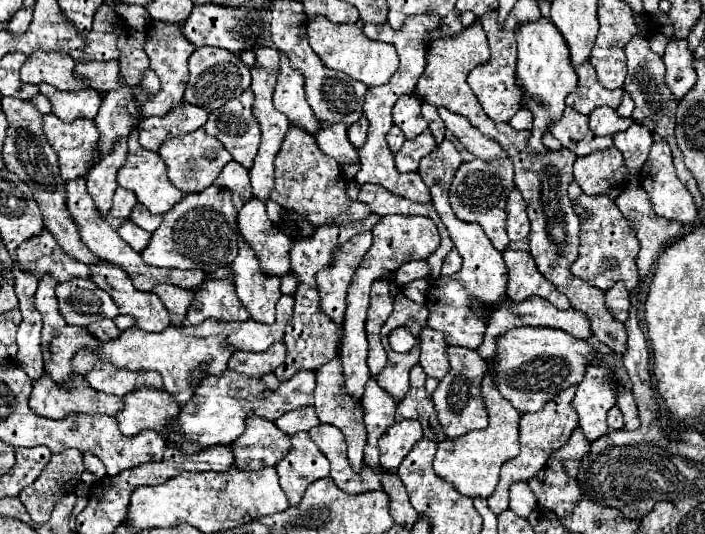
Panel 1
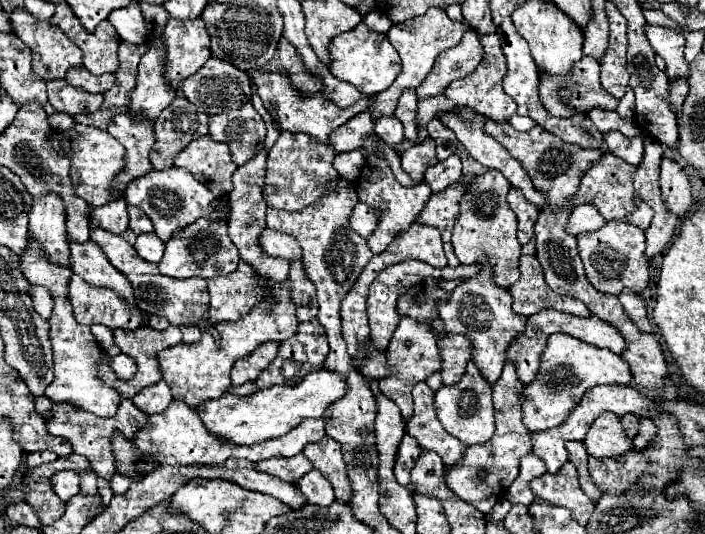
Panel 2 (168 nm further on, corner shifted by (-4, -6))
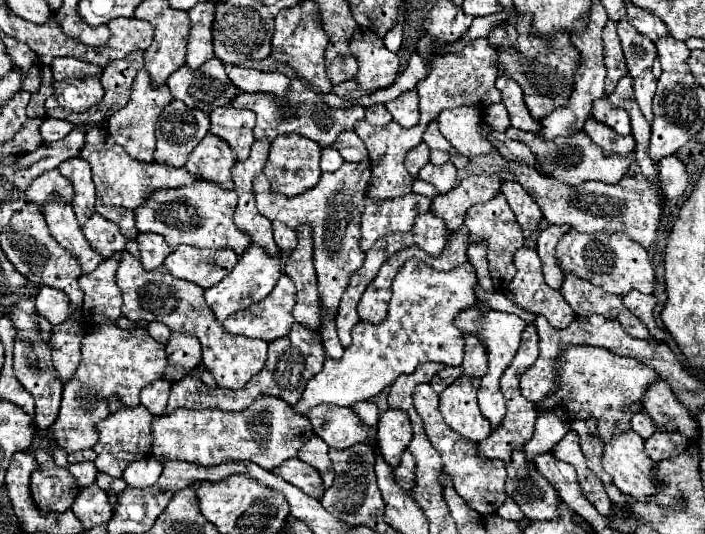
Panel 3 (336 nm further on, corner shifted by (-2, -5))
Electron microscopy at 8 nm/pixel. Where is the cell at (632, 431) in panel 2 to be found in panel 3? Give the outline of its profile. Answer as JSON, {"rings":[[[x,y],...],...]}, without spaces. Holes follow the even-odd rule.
{"rings":[[[635,413],[635,415],[633,415],[633,419],[631,419],[631,429],[633,429],[637,435],[641,435],[643,439],[647,439],[647,437],[655,431],[651,419],[649,419],[645,413]]]}

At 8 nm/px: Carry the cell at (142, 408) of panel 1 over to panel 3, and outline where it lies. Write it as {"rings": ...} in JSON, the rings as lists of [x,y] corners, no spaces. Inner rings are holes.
{"rings":[[[259,397],[249,409],[239,413],[175,409],[169,415],[155,417],[151,433],[151,455],[161,463],[177,459],[211,467],[225,461],[253,461],[267,471],[297,457],[301,445],[313,435],[309,419],[293,413],[291,407],[277,397]]]}

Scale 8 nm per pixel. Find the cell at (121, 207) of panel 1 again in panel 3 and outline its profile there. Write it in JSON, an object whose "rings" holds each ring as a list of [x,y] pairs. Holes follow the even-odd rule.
{"rings":[[[93,213],[91,219],[85,225],[81,225],[81,231],[91,243],[91,247],[103,257],[111,257],[117,251],[125,249],[127,239],[119,233],[121,229],[117,229],[117,223],[101,217],[99,213]]]}

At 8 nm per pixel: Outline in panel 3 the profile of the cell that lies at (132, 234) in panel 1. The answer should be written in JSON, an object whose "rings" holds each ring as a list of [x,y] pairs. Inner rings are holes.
{"rings":[[[139,233],[137,245],[139,245],[139,253],[141,253],[141,263],[149,271],[161,267],[165,257],[171,251],[169,245],[165,243],[165,239],[157,233]]]}

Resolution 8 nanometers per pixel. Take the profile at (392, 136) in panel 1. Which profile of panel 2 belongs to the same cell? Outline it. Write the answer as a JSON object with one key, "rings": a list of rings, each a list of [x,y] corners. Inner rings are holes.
{"rings":[[[381,116],[381,118],[377,118],[373,130],[389,146],[397,146],[403,140],[403,126],[401,126],[401,122],[395,116]]]}

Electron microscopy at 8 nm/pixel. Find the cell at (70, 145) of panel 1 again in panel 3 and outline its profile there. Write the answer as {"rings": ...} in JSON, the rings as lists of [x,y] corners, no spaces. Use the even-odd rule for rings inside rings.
{"rings":[[[93,127],[85,133],[85,145],[79,157],[91,165],[97,199],[109,207],[137,209],[153,189],[161,189],[161,187],[169,189],[169,187],[179,187],[179,185],[191,185],[193,181],[197,181],[197,177],[189,175],[183,167],[175,169],[169,165],[159,165],[155,161],[143,163],[137,159],[131,159],[125,153],[125,149],[121,149],[101,127]]]}

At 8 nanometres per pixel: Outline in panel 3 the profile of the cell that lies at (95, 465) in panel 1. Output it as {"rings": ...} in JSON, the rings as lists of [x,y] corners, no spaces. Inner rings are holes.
{"rings":[[[143,405],[121,407],[117,413],[103,419],[97,425],[99,439],[97,439],[95,447],[93,447],[93,451],[97,453],[95,467],[99,471],[111,475],[111,477],[121,477],[129,463],[139,461],[145,455],[149,455],[149,449],[151,449],[151,421],[153,421],[153,417]]]}

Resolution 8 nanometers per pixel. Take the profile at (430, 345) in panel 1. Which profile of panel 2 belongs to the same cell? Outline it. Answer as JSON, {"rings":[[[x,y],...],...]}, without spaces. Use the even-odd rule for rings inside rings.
{"rings":[[[447,334],[447,338],[437,344],[443,358],[443,368],[439,372],[443,376],[443,384],[457,384],[471,360],[471,342],[467,336]]]}

